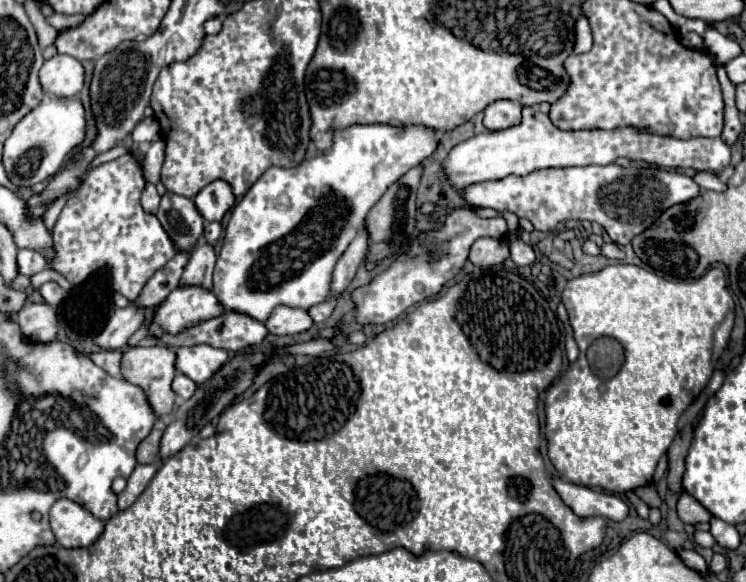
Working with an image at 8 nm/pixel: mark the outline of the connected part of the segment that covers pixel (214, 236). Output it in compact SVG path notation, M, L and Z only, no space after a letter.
M208 222L204 228L204 238L210 246L214 246L218 242L223 233L223 227L220 222Z

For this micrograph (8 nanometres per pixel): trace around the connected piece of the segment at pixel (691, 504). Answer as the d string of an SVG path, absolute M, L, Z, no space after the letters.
M682 492L678 498L678 516L683 522L690 525L707 523L712 518L710 512L686 492Z

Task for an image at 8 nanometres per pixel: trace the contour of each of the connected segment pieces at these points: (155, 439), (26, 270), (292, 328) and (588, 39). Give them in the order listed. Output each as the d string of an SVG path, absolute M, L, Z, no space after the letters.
M158 420L156 426L152 428L150 436L144 438L144 442L140 442L138 452L136 452L138 464L152 464L158 458L158 442L160 442L160 436L164 434L164 428L166 428L166 424L162 420Z
M28 248L18 250L18 272L20 274L34 276L34 274L42 272L44 268L48 268L48 262L46 262L46 258L40 252L28 250Z
M278 306L264 322L264 326L276 336L294 336L300 332L306 332L312 324L314 322L312 318L308 318L306 310L288 308L288 306Z
M580 12L578 16L578 22L576 22L576 54L580 52L588 52L592 48L594 40L592 40L592 30L590 30L590 24L588 24L588 18Z

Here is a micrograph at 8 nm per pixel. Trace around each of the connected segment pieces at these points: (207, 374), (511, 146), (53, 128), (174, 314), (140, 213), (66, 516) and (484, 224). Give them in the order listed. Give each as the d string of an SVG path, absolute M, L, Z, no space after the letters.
M208 344L182 346L176 350L178 372L186 374L198 384L210 380L220 370L220 366L224 366L224 362L228 362L228 352Z
M534 106L522 108L522 122L498 132L484 132L468 138L466 142L454 146L444 160L446 174L452 178L458 192L464 186L500 180L508 174L524 176L540 168L564 168L564 166L586 166L586 164L612 164L616 158L626 156L630 160L642 160L658 168L692 168L710 172L714 176L726 174L730 166L730 148L722 138L672 138L656 136L642 128L614 128L614 130L562 130L552 124L548 114L542 114Z
M44 98L30 114L26 114L4 142L2 164L6 176L16 188L32 188L46 178L52 178L64 164L66 154L84 140L84 108L76 98Z
M198 286L176 288L154 312L148 324L148 336L160 338L164 334L180 334L182 330L194 328L204 320L222 314L220 304L212 292Z
M132 152L90 170L76 196L68 198L54 226L52 240L56 258L50 268L66 276L72 286L82 284L92 272L108 270L112 288L128 300L134 300L144 282L176 254L158 218L146 214L140 206L140 190L144 186L142 162Z
M58 500L50 510L50 526L64 548L88 548L104 530L104 522L72 500Z
M456 208L450 210L452 222L446 218L442 230L420 234L412 246L410 252L400 256L392 262L392 266L374 278L372 284L358 288L352 292L356 302L356 314L358 322L362 324L386 324L396 320L402 312L406 312L410 306L436 296L446 282L453 279L461 270L460 256L464 256L464 262L468 258L468 250L474 240L482 236L502 238L506 234L506 220L504 218L480 218L470 208Z

